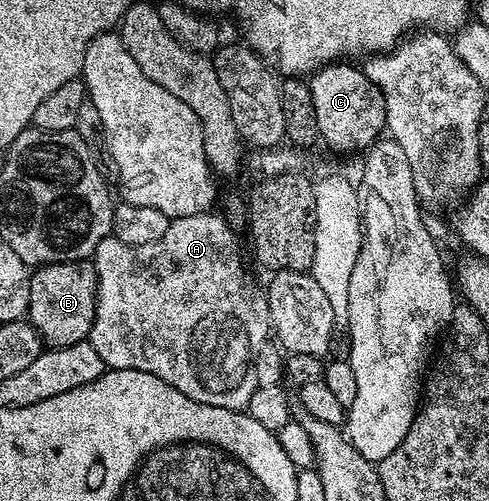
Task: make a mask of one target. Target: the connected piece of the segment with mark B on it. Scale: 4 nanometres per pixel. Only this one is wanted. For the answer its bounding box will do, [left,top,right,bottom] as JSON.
[27,260,97,348]

